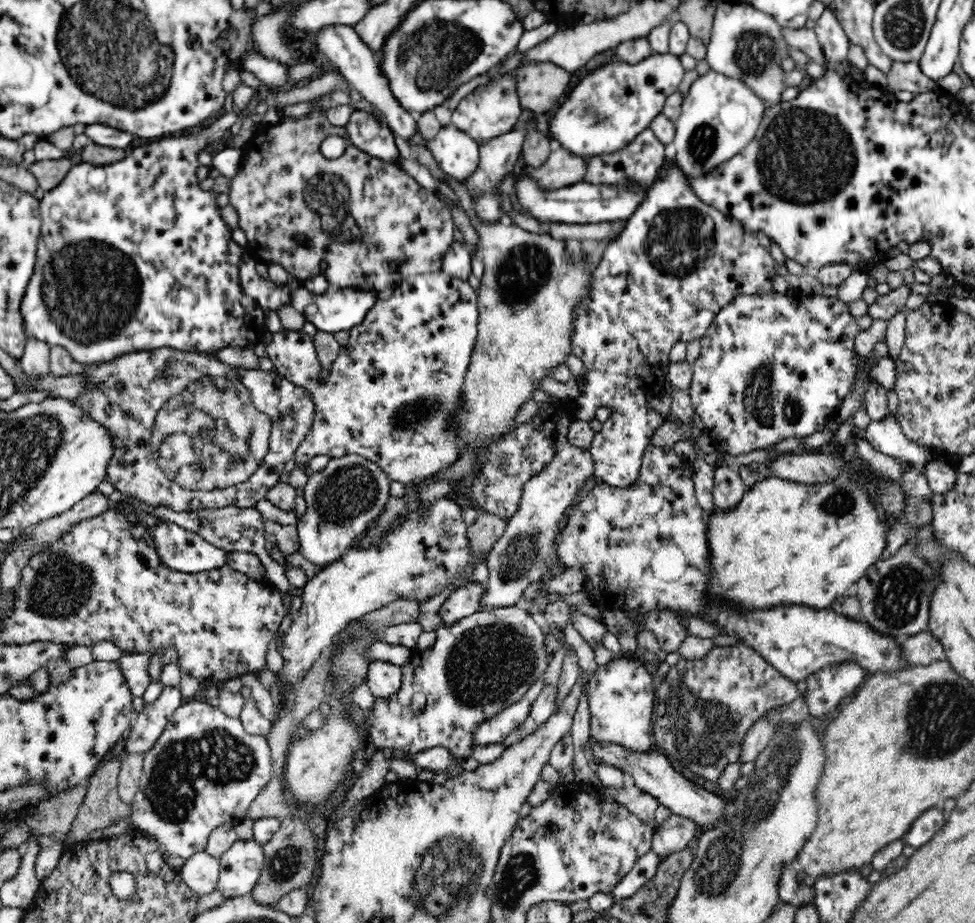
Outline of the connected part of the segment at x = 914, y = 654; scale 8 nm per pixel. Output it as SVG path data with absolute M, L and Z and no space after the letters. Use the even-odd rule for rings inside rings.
M923 631L909 636L901 643L902 659L907 665L928 666L934 660L947 661L944 647L938 639L929 631Z

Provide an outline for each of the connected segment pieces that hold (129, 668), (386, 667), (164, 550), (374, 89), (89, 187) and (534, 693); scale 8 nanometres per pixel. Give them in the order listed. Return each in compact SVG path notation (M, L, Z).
M124 653L120 659L116 660L116 662L120 662L120 669L124 673L134 697L142 697L150 684L151 677L148 674L150 659L150 654Z
M374 661L369 665L366 684L375 698L387 700L400 690L401 668L384 661Z
M159 521L153 529L152 539L160 560L170 570L196 574L220 568L227 561L226 551L175 522Z
M333 24L323 26L319 31L316 31L316 48L324 57L327 58L330 64L338 70L339 74L355 87L362 97L369 103L372 103L377 111L381 111L386 117L389 128L402 137L402 140L408 142L417 132L417 122L412 117L413 114L408 110L403 110L400 102L392 89L390 89L390 81L388 77L384 77L384 73L378 67L378 60L375 54L360 40L354 26L345 24Z
M224 112L212 122L199 127L197 132L188 133L188 136L174 136L174 138L162 138L162 140L154 140L154 142L135 144L130 154L108 166L94 166L84 162L72 166L66 174L66 178L56 188L46 191L43 198L39 200L42 222L36 266L20 304L26 336L46 341L50 346L63 346L72 355L72 358L82 365L110 362L126 353L150 352L162 347L203 354L204 352L216 352L216 350L222 350L228 346L250 349L259 342L265 341L269 335L266 327L266 312L257 304L256 300L242 291L240 275L238 275L240 258L248 256L248 249L232 241L231 228L224 223L220 215L220 207L216 204L216 193L212 190L202 190L201 182L196 175L198 167L201 166L198 156L209 145L222 138L232 125L251 125L251 123L257 123L257 120L251 118L248 113L242 112L237 115Z
M542 678L536 680L516 704L512 704L508 709L496 714L496 717L480 724L474 734L476 746L503 742L506 737L510 736L528 718L534 701L545 686L542 681Z

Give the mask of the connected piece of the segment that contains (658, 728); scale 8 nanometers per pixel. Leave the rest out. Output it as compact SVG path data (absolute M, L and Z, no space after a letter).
M738 643L732 647L715 646L715 648L701 660L681 659L676 666L670 667L669 672L662 680L660 687L655 690L655 696L657 696L658 705L656 705L656 710L654 710L654 712L656 712L656 724L653 726L653 732L656 744L663 749L662 753L669 758L680 760L690 772L694 772L694 774L698 774L698 776L702 776L702 778L705 778L706 780L716 782L720 773L723 772L724 767L728 766L730 763L736 763L739 759L741 744L744 737L747 735L748 730L750 730L761 717L766 716L766 712L783 706L784 704L788 704L788 702L792 702L795 698L798 698L799 691L796 688L796 682L785 677L780 671L772 667L752 646Z

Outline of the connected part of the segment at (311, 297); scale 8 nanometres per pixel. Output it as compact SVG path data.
M329 285L325 293L315 294L312 291L308 291L305 286L302 286L292 292L290 304L300 314L303 314L308 322L314 324L317 330L334 334L341 330L349 331L353 326L360 324L365 319L365 314L374 306L377 300L377 293L368 290L340 289Z

